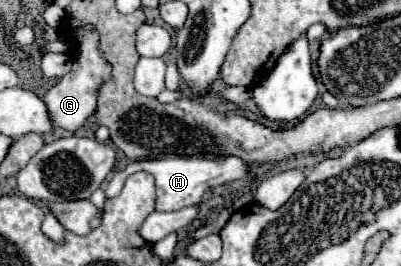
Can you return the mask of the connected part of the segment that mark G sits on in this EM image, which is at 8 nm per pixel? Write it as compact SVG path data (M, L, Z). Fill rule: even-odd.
M91 26L77 30L79 34L79 48L77 48L77 56L73 60L73 68L69 74L65 74L61 78L61 82L57 86L53 86L41 100L47 106L49 112L49 120L55 128L63 128L63 130L77 130L85 124L85 120L95 112L95 90L99 90L99 82L103 82L103 78L109 78L111 74L111 66L107 66L107 62L103 62L103 54L99 54L97 46L99 46L99 34L95 34L95 30L91 30Z

